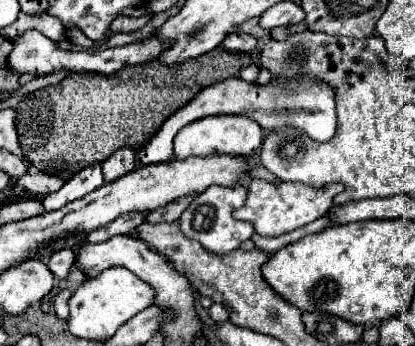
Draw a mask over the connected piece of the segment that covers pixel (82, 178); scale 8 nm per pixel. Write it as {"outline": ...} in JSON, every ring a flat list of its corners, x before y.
{"outline":[[100,164,86,166,74,178,70,178,58,192,46,196,44,198,44,208,46,208,46,212,60,210,64,204,68,204,72,200,78,200,80,196,86,196,88,192,100,188,100,184,104,184]]}

